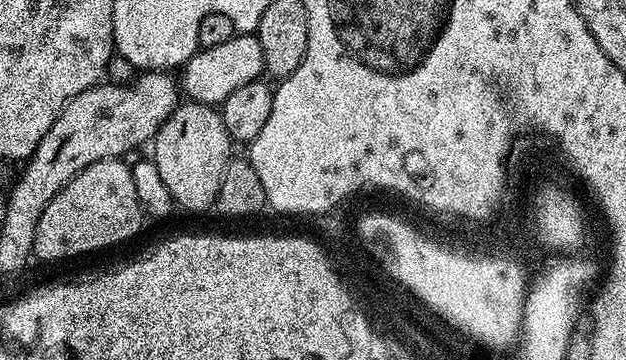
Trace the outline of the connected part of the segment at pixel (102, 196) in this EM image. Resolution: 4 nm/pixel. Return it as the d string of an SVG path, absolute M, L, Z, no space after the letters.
M121 158L88 165L50 201L36 225L33 254L42 259L70 259L89 251L102 251L130 239L142 227L144 212L136 197L131 164Z

